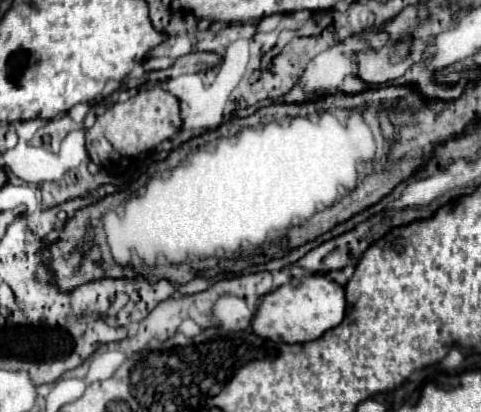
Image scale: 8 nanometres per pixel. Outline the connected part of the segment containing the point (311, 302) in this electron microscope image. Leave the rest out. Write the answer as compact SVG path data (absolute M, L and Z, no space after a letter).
M324 275L294 277L290 283L266 293L260 299L252 329L258 337L276 343L306 343L318 339L324 331L336 327L344 319L346 293L344 287Z

